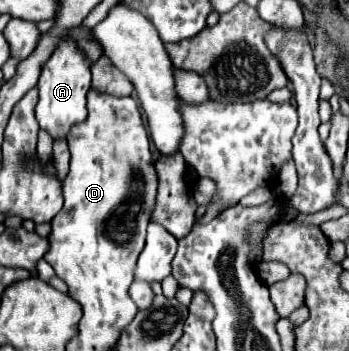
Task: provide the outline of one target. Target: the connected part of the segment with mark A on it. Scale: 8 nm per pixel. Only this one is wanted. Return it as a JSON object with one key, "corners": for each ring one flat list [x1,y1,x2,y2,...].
{"corners":[[65,41,61,43,61,47,57,47,57,51,51,55,49,63,45,63,41,71,37,89,39,89,39,103,35,107,35,117,39,127,47,131,53,141,67,139,71,127,85,121,87,117,85,103,87,103,87,91,91,89,89,61,83,57,77,43]]}

